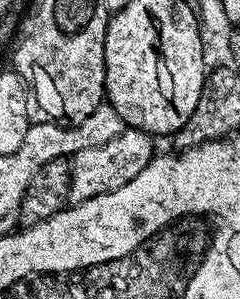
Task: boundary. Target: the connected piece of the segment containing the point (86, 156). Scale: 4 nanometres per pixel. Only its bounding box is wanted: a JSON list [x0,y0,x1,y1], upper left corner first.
[68,127,154,204]

